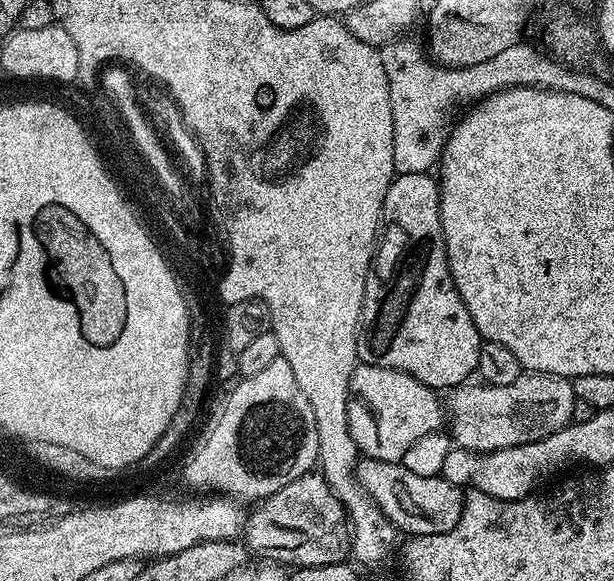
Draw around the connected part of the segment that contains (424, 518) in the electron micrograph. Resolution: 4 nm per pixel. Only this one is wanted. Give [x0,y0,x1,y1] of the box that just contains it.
[356,458,465,537]

